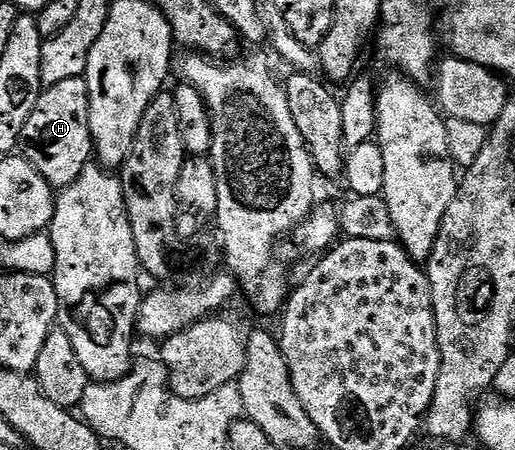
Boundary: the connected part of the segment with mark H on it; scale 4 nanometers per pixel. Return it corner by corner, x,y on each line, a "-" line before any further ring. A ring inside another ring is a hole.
86,77
61,80
61,84
46,87
33,108
33,116
29,116
29,124
25,124
22,141
25,143
25,157
45,175
52,187
62,188
73,184
93,158
89,128
89,84

